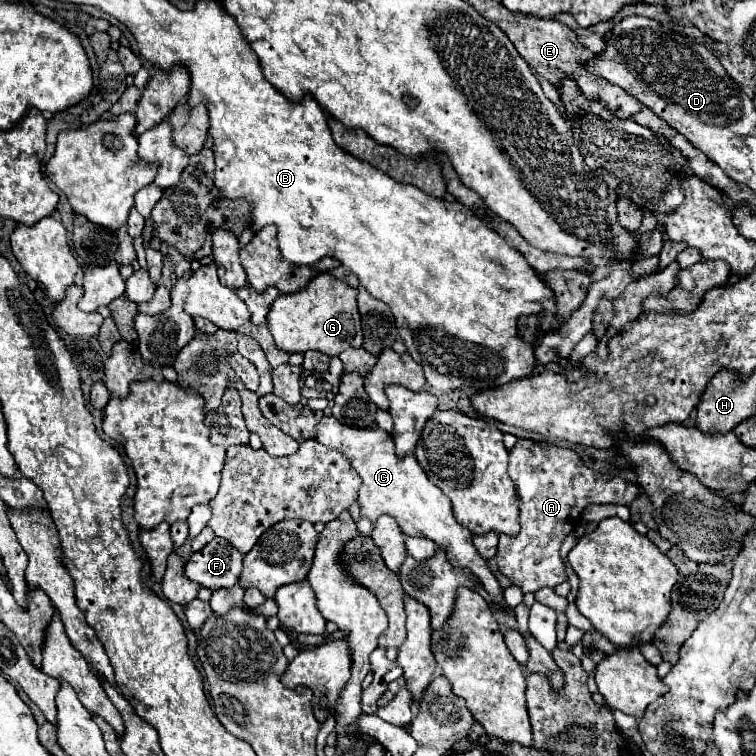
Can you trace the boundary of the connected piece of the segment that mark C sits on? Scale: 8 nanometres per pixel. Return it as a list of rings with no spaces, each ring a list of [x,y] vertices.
[[[323,416],[317,426],[317,440],[325,446],[335,446],[335,450],[345,452],[345,456],[361,476],[363,484],[359,488],[359,498],[357,498],[361,506],[361,514],[365,514],[371,520],[377,520],[381,514],[389,514],[397,520],[405,536],[423,536],[433,540],[437,546],[441,546],[447,552],[447,558],[453,566],[469,568],[481,580],[483,588],[489,592],[493,602],[497,602],[499,606],[505,604],[499,582],[491,574],[487,562],[475,550],[473,536],[469,534],[469,530],[465,530],[465,526],[461,526],[455,520],[449,498],[441,494],[441,490],[427,478],[427,474],[421,470],[413,454],[405,454],[405,458],[401,460],[395,456],[391,434],[387,434],[379,426],[353,428],[341,424],[333,416]]]

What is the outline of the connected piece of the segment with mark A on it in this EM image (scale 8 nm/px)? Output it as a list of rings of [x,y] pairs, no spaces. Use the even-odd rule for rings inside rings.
[[[517,440],[509,452],[509,476],[519,496],[520,531],[513,536],[499,536],[497,564],[499,572],[519,586],[523,594],[545,586],[555,588],[567,580],[565,564],[559,554],[561,542],[573,530],[573,510],[585,510],[589,504],[631,504],[639,494],[635,484],[623,478],[605,478],[583,466],[581,458],[569,448],[541,446],[531,440]]]

